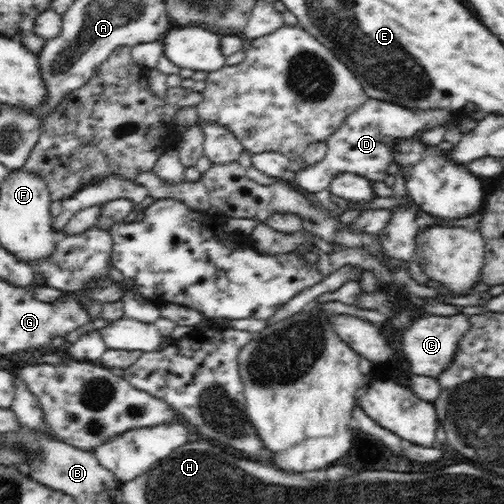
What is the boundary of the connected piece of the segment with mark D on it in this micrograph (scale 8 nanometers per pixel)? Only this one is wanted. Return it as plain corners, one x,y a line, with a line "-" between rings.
369,97
327,138
326,156
298,171
295,182
302,192
308,194
328,189
333,176
343,172
362,175
370,181
382,182
389,175
386,169
392,164
392,144
396,144
396,140
438,127
446,123
452,113
454,111
450,110
412,111
385,100
378,100
376,97

